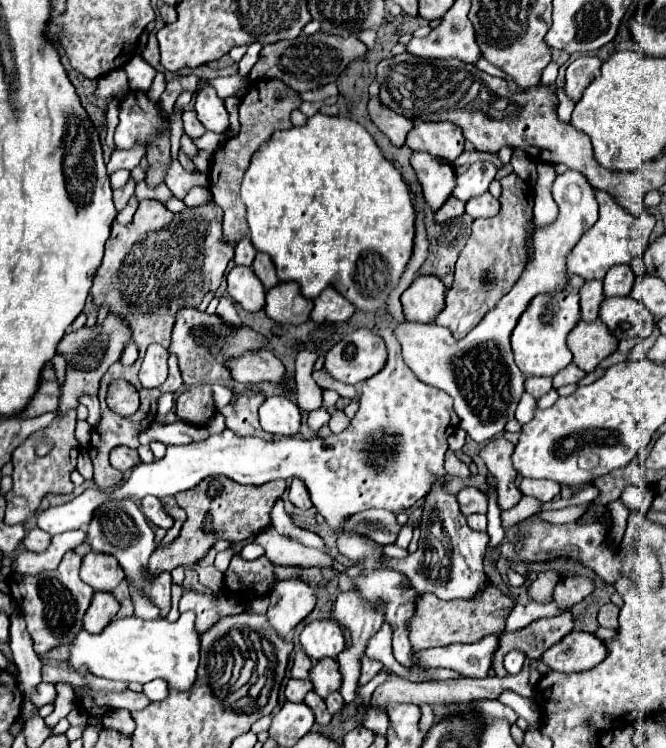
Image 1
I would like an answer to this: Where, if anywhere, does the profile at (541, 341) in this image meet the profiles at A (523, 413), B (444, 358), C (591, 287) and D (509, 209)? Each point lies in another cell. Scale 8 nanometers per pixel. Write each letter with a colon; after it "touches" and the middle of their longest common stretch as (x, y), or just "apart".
A: apart
B: touches (517, 323)
C: touches (579, 304)
D: apart

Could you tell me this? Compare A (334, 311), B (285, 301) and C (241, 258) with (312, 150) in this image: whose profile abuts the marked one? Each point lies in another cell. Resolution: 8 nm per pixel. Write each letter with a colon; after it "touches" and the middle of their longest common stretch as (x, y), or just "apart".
A: touches (337, 292)
B: touches (299, 288)
C: touches (251, 243)

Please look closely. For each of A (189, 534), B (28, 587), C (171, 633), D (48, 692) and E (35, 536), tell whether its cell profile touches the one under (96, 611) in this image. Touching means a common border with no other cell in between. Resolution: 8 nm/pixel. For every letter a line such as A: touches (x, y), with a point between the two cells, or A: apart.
A: apart
B: touches (86, 610)
C: touches (98, 632)
D: apart
E: apart

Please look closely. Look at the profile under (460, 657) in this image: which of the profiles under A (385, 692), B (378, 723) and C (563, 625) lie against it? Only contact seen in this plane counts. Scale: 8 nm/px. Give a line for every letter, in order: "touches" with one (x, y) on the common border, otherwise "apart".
A: touches (473, 677)
B: apart
C: touches (495, 651)

